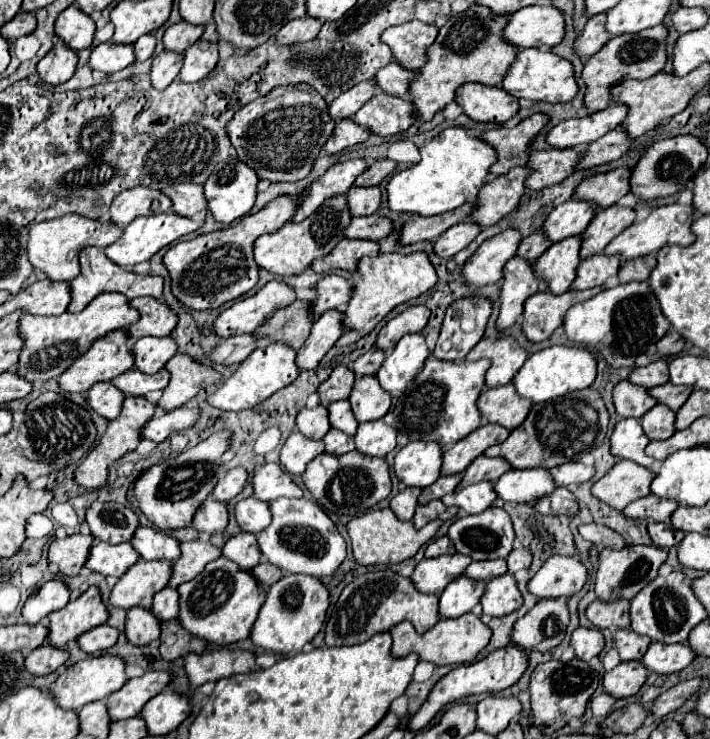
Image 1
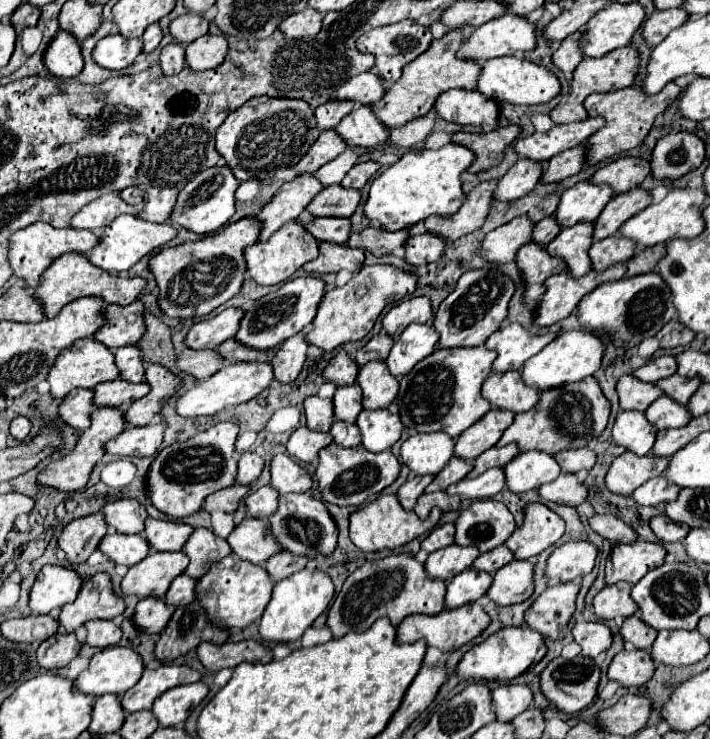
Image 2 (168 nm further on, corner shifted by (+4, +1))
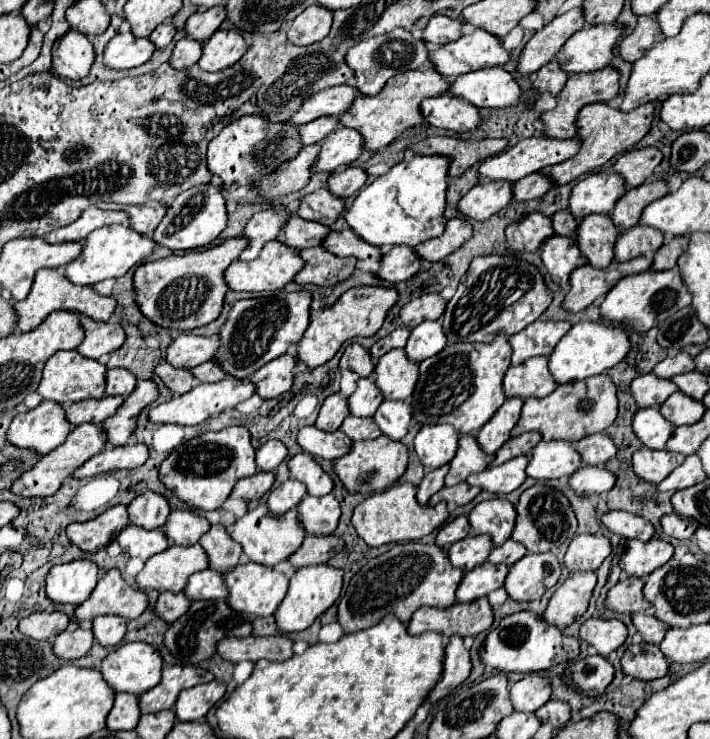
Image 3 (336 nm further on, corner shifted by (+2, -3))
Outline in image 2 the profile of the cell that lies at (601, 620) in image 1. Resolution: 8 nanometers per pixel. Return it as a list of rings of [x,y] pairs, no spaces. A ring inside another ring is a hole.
[[[618,582],[606,586],[594,596],[594,610],[598,620],[614,620],[614,618],[628,618],[636,614],[636,604],[630,598],[630,584]]]

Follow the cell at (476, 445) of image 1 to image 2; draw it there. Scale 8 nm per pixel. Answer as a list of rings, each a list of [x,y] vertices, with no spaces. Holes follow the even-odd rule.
[[[490,410],[482,420],[464,430],[454,444],[454,456],[458,454],[462,460],[474,460],[484,450],[492,448],[504,434],[504,430],[512,424],[514,414],[506,410]]]

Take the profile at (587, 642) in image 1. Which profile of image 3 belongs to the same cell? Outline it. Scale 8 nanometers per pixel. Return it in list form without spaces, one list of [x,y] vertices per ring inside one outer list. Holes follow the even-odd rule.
[[[588,618],[580,628],[580,640],[592,644],[602,656],[608,656],[612,650],[620,648],[626,640],[626,634],[626,624],[620,620]]]

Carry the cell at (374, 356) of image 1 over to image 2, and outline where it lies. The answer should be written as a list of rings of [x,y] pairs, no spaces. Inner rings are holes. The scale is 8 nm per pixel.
[[[380,330],[364,348],[360,348],[360,350],[356,352],[356,364],[358,364],[358,366],[364,366],[364,364],[368,364],[370,360],[386,360],[388,354],[390,354],[392,342],[394,342],[394,340],[392,340],[384,330]]]

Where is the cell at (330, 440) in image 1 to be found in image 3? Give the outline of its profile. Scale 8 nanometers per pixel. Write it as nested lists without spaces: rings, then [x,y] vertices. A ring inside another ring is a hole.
[[[348,416],[340,430],[352,440],[352,442],[358,442],[358,440],[370,440],[370,438],[378,438],[382,432],[380,428],[376,426],[374,418],[358,418],[358,416]]]

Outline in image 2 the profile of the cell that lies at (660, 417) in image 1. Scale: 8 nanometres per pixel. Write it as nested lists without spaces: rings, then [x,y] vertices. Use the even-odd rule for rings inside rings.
[[[660,396],[646,408],[646,418],[656,430],[666,430],[666,428],[682,428],[690,422],[688,412],[684,406],[674,402],[672,398]]]

